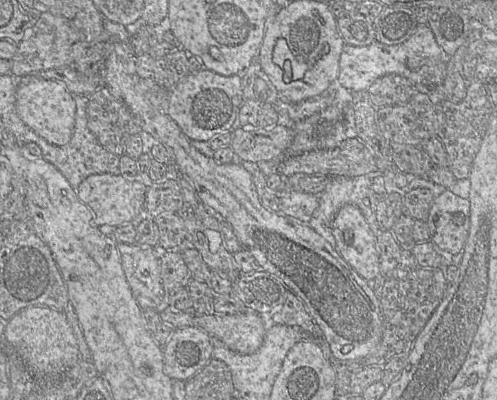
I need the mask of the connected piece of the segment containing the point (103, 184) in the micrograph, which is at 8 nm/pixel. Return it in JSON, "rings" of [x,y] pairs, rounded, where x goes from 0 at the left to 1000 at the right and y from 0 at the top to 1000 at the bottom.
{"rings":[[[185,435],[173,443],[151,470],[157,495],[185,528],[189,548],[197,565],[217,563],[233,573],[247,558],[276,560],[284,543],[300,543],[286,538],[288,510],[294,488],[294,465],[270,448],[256,448],[243,435]]]}

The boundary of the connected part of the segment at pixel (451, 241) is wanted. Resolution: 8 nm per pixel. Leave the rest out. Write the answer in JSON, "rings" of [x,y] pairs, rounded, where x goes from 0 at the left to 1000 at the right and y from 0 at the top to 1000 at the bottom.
{"rings":[[[897,475],[875,493],[859,550],[869,608],[909,640],[932,630],[946,573],[946,503]]]}

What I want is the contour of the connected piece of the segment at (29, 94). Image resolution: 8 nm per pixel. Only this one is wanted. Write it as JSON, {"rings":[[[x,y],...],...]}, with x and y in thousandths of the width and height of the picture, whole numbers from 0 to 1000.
{"rings":[[[48,190],[34,203],[30,265],[40,298],[76,340],[111,365],[133,363],[151,318],[149,238],[125,205],[74,190]]]}

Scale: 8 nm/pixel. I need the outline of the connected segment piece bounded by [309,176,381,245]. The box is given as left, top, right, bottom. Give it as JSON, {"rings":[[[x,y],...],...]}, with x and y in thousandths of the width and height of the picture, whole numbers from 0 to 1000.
{"rings":[[[740,440],[666,443],[666,450],[658,460],[654,475],[642,490],[642,515],[636,523],[636,543],[626,548],[622,560],[638,583],[670,613],[676,613],[676,605],[668,585],[668,553],[682,523],[698,510],[714,513],[726,525],[755,590],[761,583],[761,575],[767,573],[757,540],[761,513],[759,485],[748,473],[746,448]]]}

